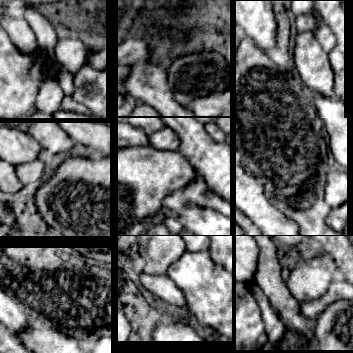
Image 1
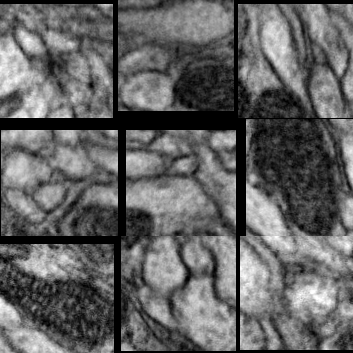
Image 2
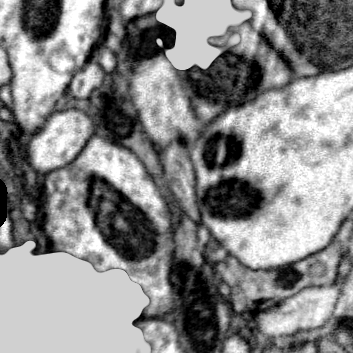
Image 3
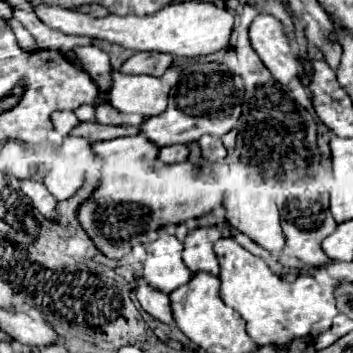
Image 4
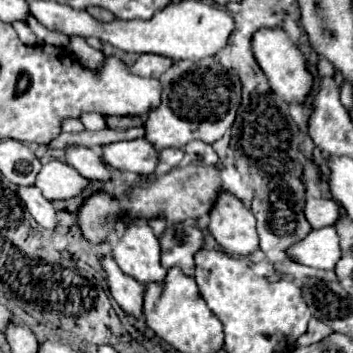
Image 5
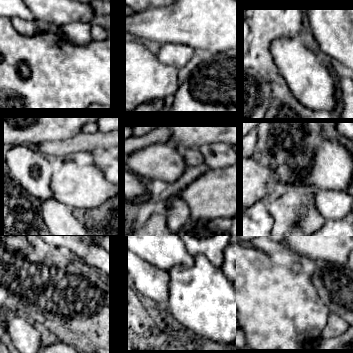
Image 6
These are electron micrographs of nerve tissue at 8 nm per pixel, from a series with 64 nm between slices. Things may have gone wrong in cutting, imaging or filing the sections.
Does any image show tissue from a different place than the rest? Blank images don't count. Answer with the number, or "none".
3

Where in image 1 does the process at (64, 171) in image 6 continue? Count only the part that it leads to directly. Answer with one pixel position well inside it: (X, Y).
(30, 171)

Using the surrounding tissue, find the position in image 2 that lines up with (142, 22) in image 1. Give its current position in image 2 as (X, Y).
(147, 33)

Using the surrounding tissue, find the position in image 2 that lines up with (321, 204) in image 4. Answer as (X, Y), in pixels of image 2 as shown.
(326, 209)

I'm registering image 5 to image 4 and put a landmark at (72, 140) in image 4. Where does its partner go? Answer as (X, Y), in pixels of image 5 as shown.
(69, 140)

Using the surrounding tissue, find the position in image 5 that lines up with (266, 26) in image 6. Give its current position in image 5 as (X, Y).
(253, 22)

